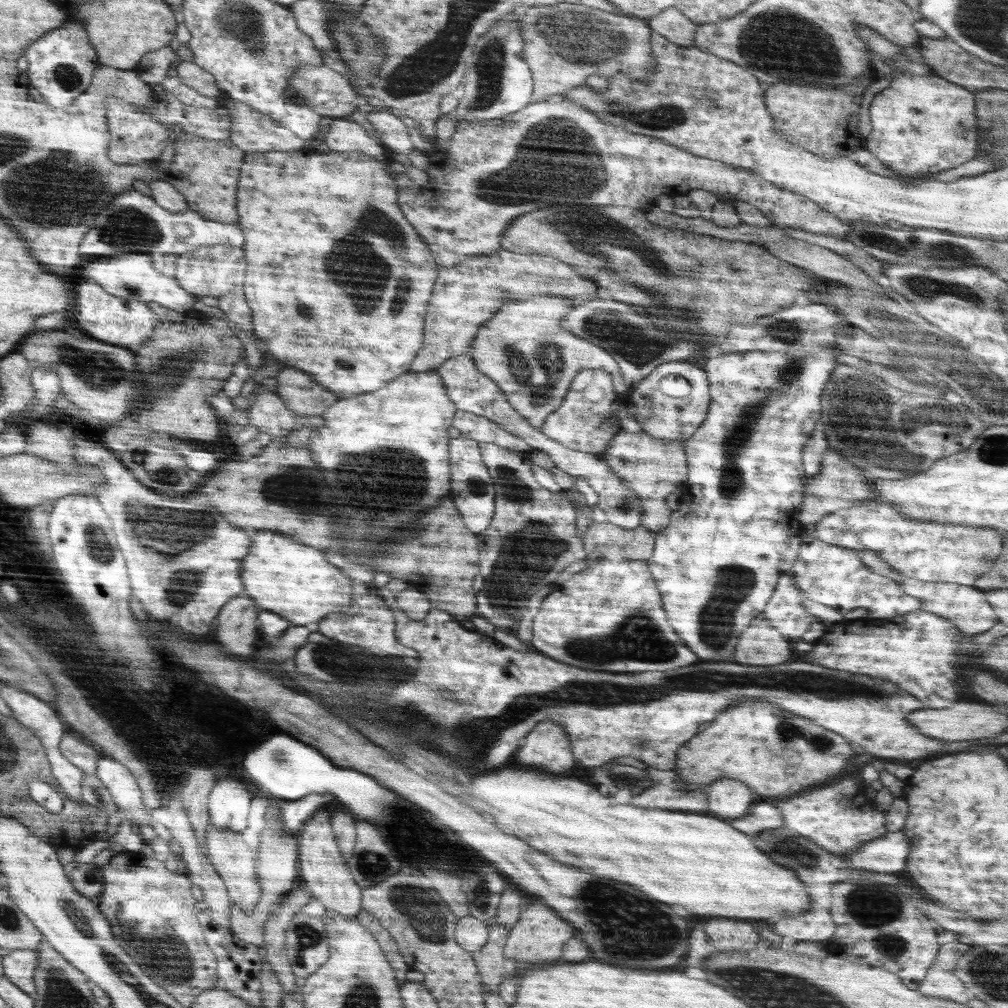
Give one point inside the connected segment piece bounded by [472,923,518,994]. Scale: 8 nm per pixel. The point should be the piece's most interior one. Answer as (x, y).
(493, 967)

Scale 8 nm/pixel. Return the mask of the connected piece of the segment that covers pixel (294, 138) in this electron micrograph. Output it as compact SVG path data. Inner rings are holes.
M228 100L231 110L232 144L244 152L297 151L308 148L308 142L285 125L254 110L249 104Z

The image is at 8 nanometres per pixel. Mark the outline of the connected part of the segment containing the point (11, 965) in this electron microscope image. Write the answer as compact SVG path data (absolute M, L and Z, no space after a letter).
M35 949L13 950L3 957L1 963L3 974L9 982L30 997L36 997L34 971L38 962Z

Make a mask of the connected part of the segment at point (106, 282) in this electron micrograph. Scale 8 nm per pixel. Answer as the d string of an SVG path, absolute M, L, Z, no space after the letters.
M126 254L126 256L114 256L114 258L102 258L96 262L86 264L86 276L94 280L96 284L102 285L106 292L111 295L122 297L124 300L138 300L138 302L150 304L175 310L186 314L194 307L194 296L188 292L174 278L164 276L152 268L152 260L148 254Z

